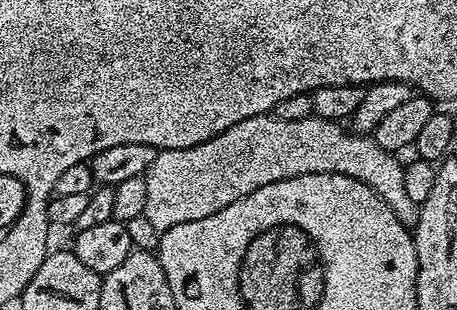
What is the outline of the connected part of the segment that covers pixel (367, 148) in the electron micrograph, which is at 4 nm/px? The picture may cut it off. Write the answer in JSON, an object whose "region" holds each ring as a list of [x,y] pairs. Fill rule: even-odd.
{"region":[[[272,115],[248,117],[243,123],[235,123],[235,127],[227,127],[219,135],[207,139],[207,143],[199,143],[186,149],[162,149],[157,154],[155,163],[145,172],[147,183],[147,207],[144,220],[156,231],[164,231],[179,223],[191,223],[195,219],[203,219],[207,215],[215,215],[215,211],[223,211],[235,199],[243,199],[243,195],[251,195],[251,191],[259,191],[259,187],[267,187],[267,183],[279,183],[283,179],[291,179],[299,175],[312,173],[342,173],[375,191],[395,211],[395,219],[403,223],[403,227],[412,231],[419,223],[420,205],[411,203],[403,184],[405,165],[396,153],[383,151],[372,136],[362,135],[356,131],[345,130],[344,124],[328,121],[322,117],[311,116],[307,119],[284,121]]]}

